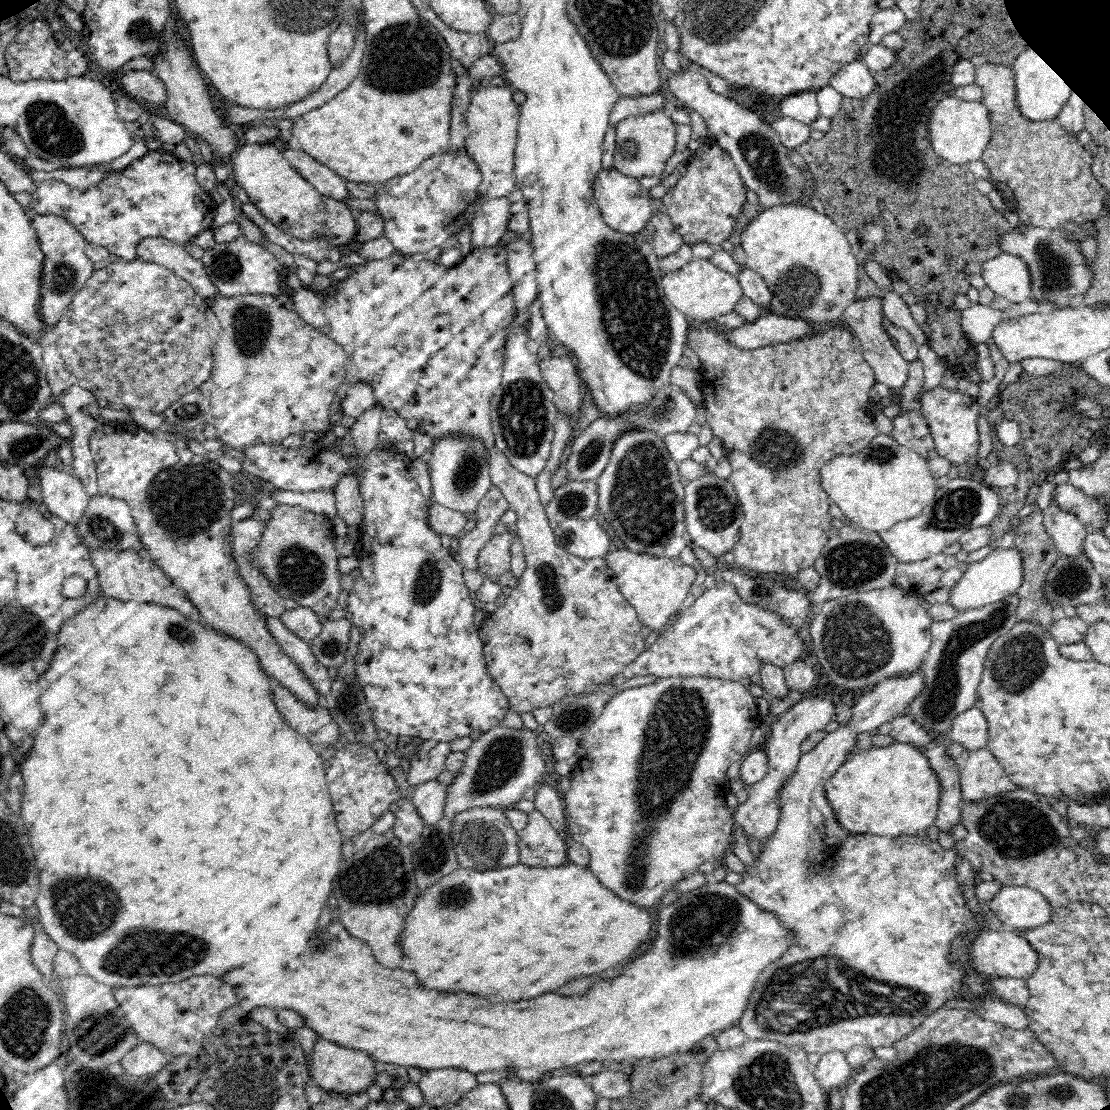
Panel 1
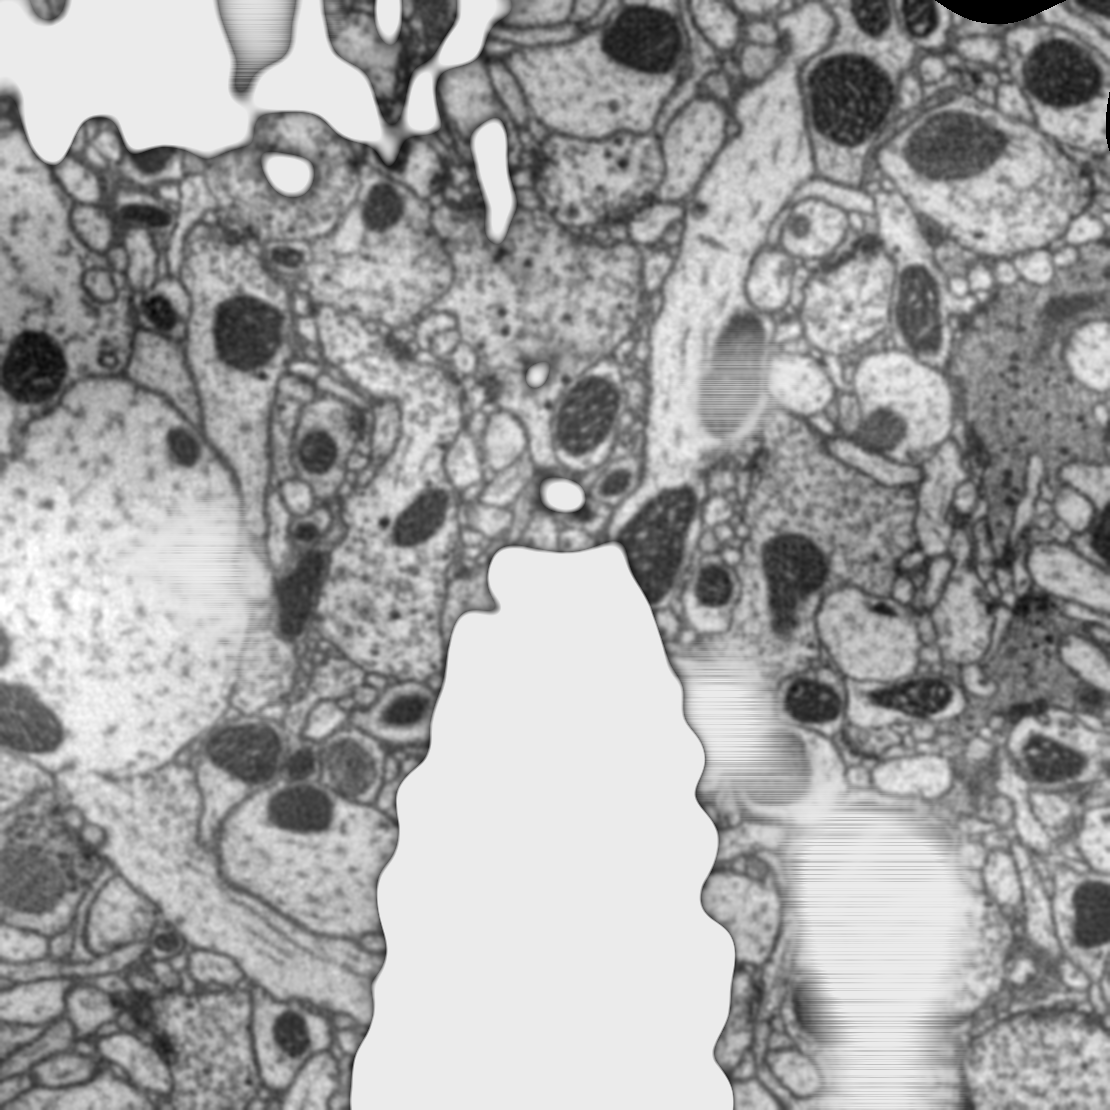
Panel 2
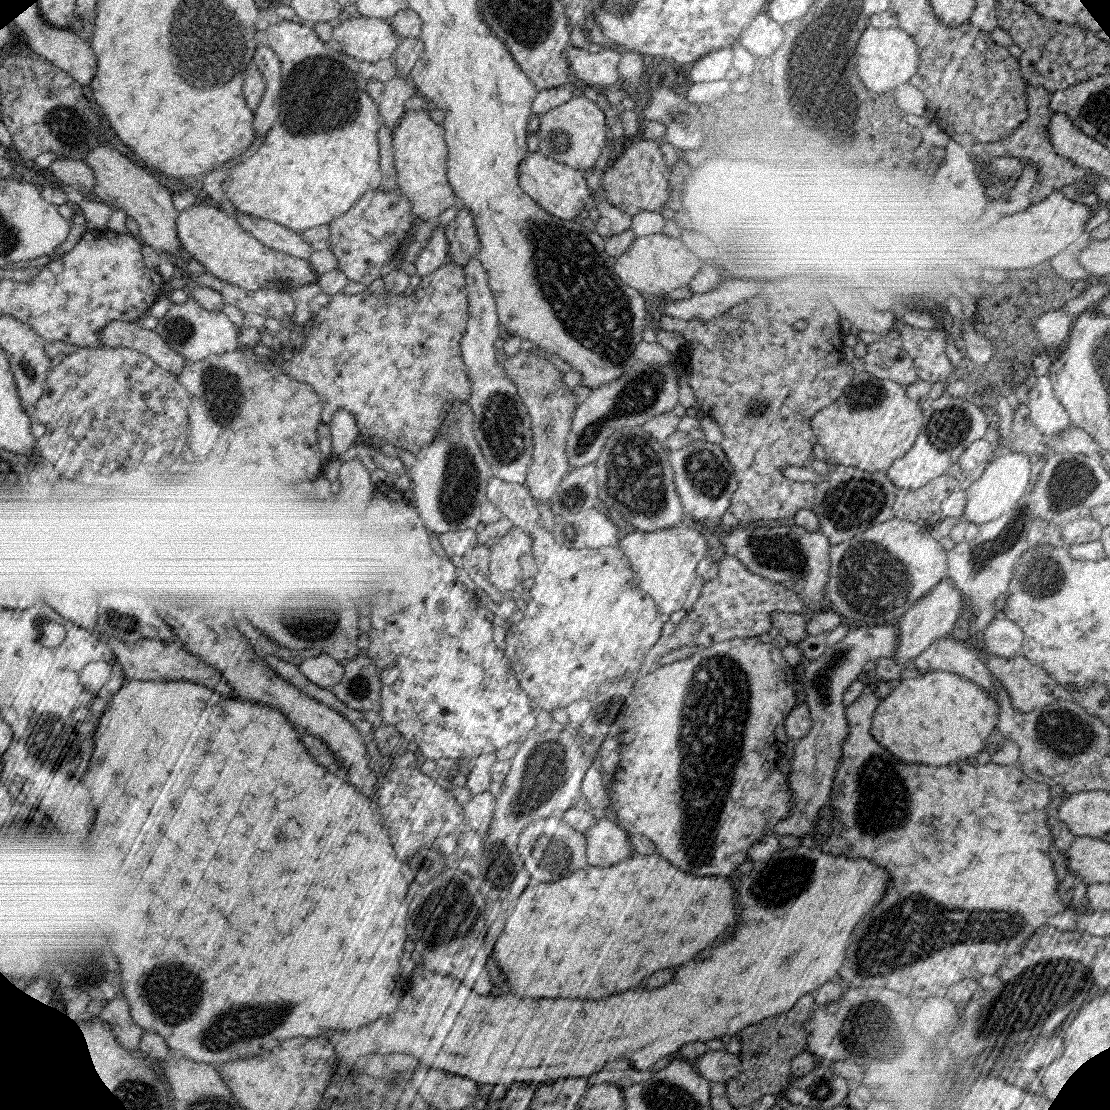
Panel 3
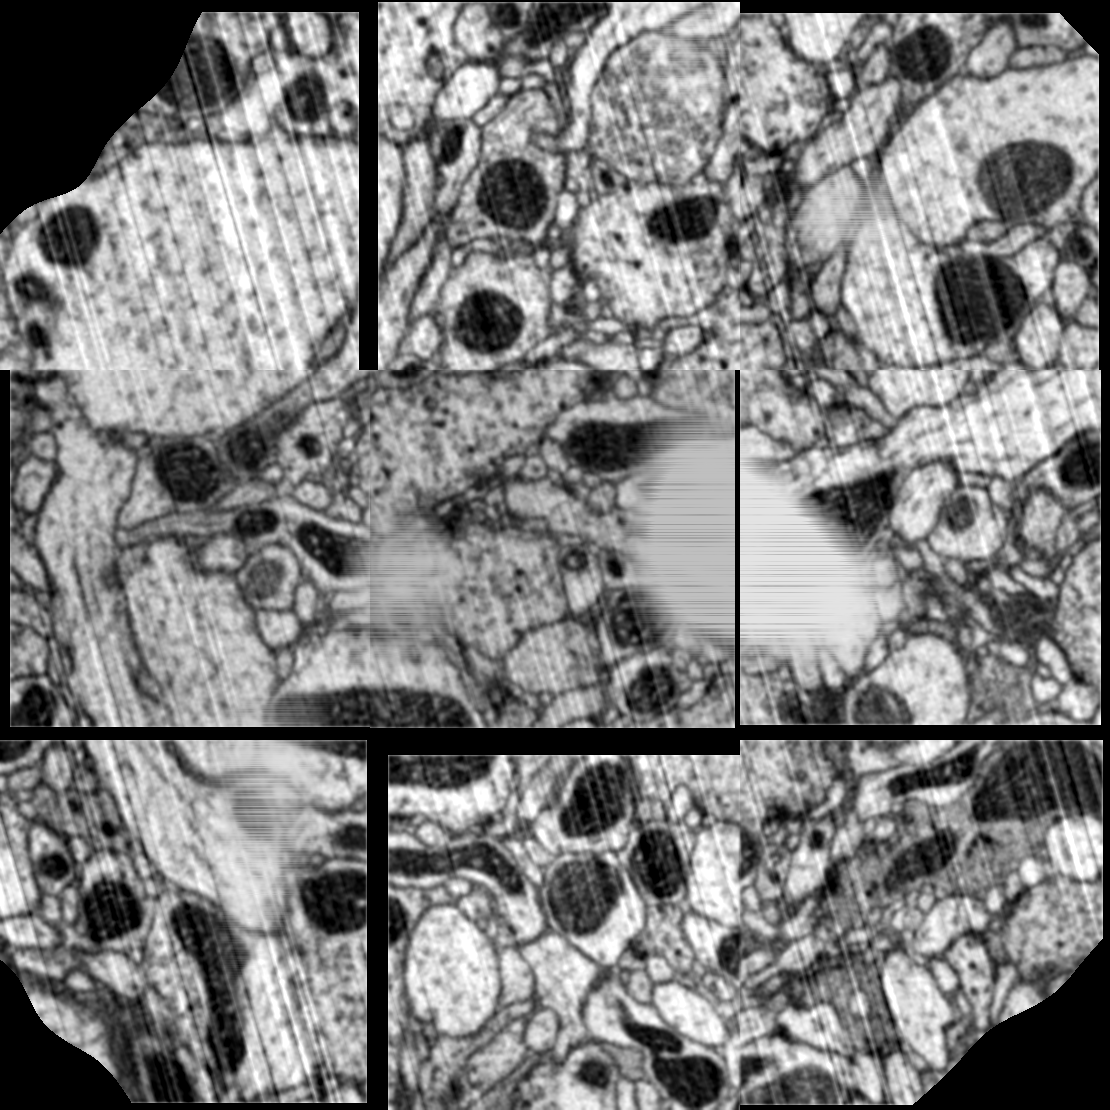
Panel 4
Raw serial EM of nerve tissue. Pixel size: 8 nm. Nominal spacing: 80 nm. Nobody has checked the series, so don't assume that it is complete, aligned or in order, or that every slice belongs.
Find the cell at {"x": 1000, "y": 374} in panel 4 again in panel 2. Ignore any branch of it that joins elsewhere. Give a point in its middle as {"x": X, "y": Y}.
{"x": 710, "y": 349}

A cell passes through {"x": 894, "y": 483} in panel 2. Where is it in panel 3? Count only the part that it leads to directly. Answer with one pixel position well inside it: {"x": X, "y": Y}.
{"x": 708, "y": 306}

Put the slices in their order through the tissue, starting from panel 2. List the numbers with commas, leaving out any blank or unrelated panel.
2, 1, 3, 4

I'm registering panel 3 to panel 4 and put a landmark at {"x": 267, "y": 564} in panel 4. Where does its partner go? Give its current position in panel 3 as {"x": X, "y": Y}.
{"x": 550, "y": 853}

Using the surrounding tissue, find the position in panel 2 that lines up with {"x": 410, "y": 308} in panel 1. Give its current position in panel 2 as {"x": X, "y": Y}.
{"x": 539, "y": 269}

